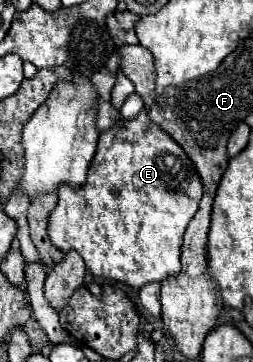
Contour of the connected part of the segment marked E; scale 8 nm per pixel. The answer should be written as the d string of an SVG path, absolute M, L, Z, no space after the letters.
M140 111L134 119L120 119L112 129L100 133L98 149L82 187L70 189L68 185L62 185L58 191L58 205L54 213L50 213L48 237L62 253L76 251L94 277L118 281L140 291L148 283L160 283L178 275L182 235L198 211L200 199L202 179L190 157L146 115L146 111Z

